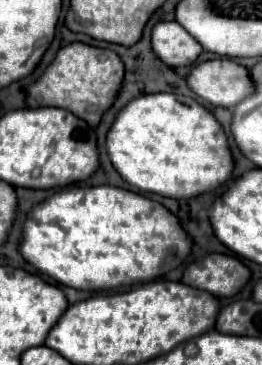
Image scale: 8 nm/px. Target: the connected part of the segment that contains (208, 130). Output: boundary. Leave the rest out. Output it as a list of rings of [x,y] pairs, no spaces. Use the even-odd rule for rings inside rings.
[[[144,94],[116,112],[106,134],[114,170],[134,188],[166,198],[190,198],[224,184],[232,172],[228,140],[216,118],[194,98]]]

